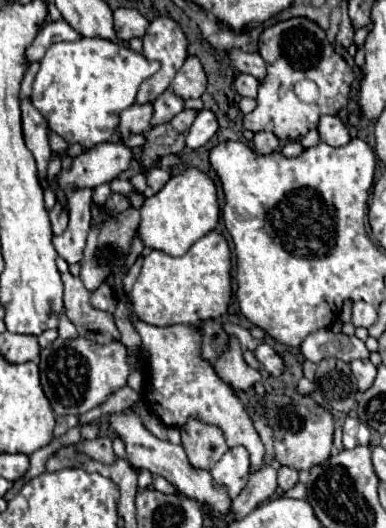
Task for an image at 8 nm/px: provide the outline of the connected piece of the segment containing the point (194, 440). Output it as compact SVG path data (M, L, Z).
M194 416L180 428L180 436L190 464L200 470L214 468L214 464L230 450L218 426L202 424L202 420Z

